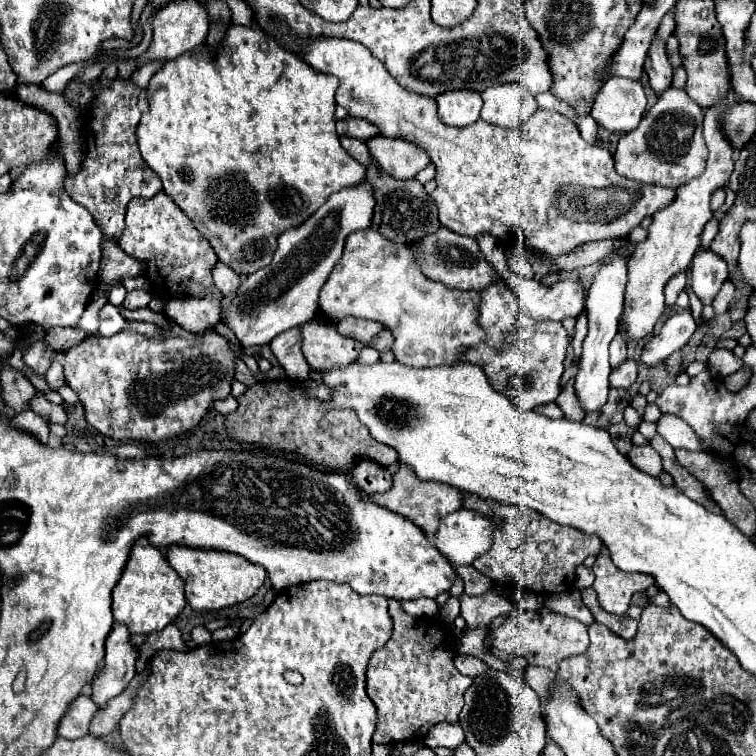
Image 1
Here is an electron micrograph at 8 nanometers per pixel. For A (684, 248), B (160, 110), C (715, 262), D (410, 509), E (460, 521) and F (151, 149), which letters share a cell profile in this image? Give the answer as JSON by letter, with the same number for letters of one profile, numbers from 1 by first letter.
{"A":1,"B":2,"C":3,"D":4,"E":5,"F":2}

